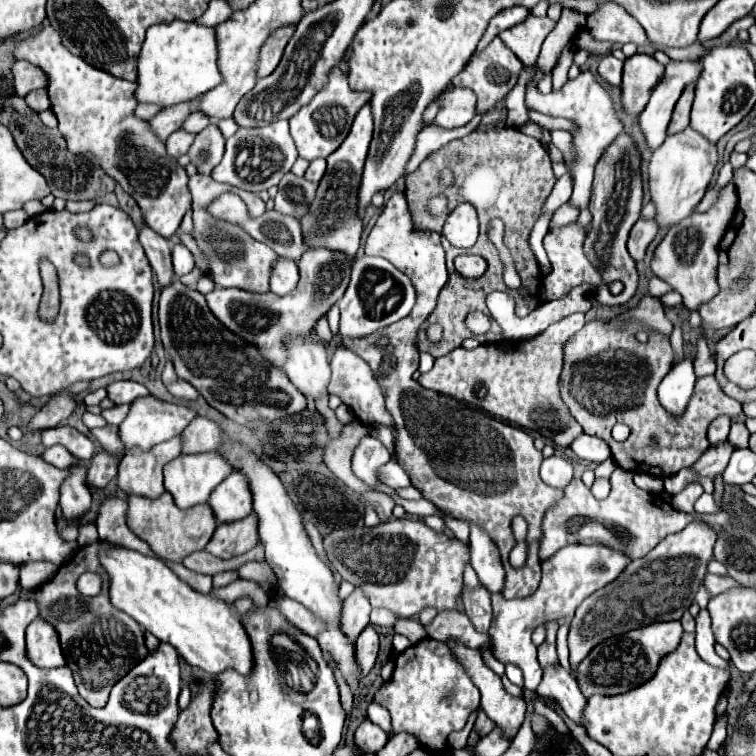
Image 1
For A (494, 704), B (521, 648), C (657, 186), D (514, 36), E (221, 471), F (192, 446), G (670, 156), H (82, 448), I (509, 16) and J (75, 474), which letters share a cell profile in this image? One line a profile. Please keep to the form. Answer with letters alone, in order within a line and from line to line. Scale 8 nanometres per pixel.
A
B
C G
D
E
F
H
I
J

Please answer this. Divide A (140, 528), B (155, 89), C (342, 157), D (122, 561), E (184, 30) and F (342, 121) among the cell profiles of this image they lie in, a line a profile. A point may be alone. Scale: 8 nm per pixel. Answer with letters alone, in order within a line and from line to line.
A
B E
C
D
F

